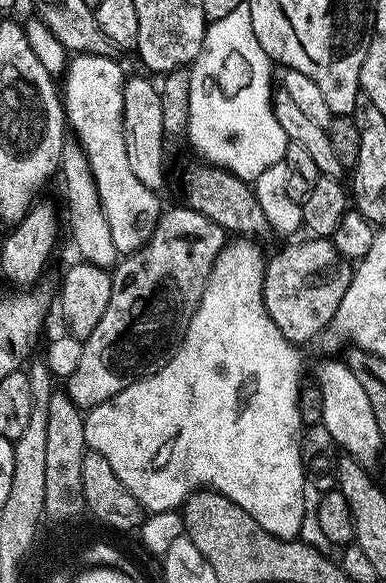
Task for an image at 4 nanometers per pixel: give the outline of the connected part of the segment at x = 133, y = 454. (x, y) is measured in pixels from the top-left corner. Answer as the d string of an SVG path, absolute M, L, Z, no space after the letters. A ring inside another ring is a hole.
M244 235L238 236L236 239L230 240L219 251L219 255L213 264L213 270L209 276L209 283L205 286L199 307L195 311L195 315L191 319L191 323L187 327L185 337L177 346L177 352L170 357L168 363L161 369L156 369L152 375L145 377L141 381L131 383L131 387L127 387L123 391L119 391L119 395L115 395L110 401L104 401L95 406L94 409L85 413L85 444L90 450L99 455L103 455L103 459L107 459L107 463L111 463L111 471L115 471L115 475L119 475L119 483L123 483L123 487L127 487L127 491L131 491L131 495L135 495L135 499L141 504L142 510L149 513L162 513L168 509L180 510L184 506L185 501L192 493L198 489L216 489L218 493L222 493L227 499L231 499L239 507L243 507L243 511L247 511L247 515L251 515L255 519L255 523L259 523L259 527L263 527L263 531L267 531L276 537L284 537L293 539L298 536L297 533L301 529L301 524L305 521L305 489L307 490L307 482L305 472L303 471L303 463L301 462L301 434L303 432L303 420L301 421L301 357L298 346L292 341L288 341L279 331L279 327L275 327L275 323L267 315L267 307L263 303L263 279L265 278L266 254L261 254L261 249L257 246L256 240L250 239Z

